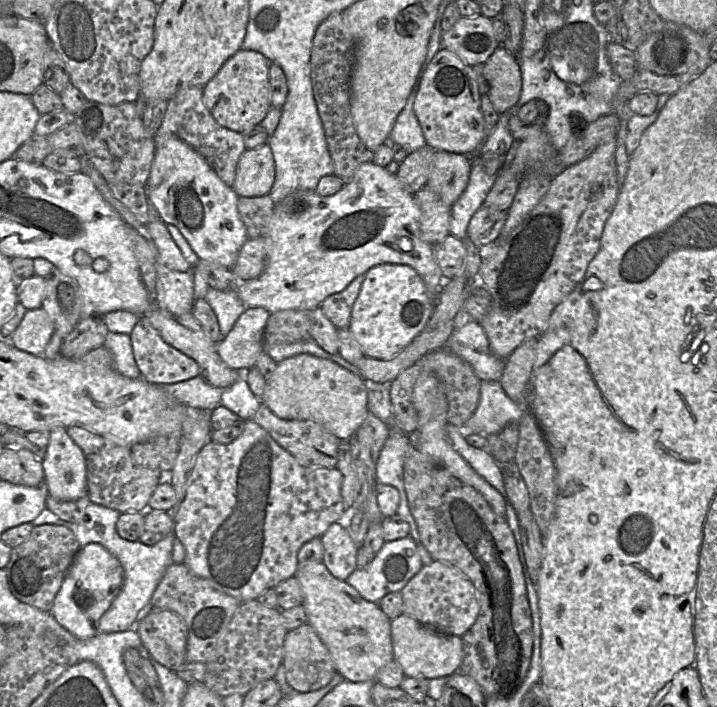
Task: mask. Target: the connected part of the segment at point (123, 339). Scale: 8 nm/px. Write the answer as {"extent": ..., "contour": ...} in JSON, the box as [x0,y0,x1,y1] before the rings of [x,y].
{"extent":[104,331,140,379],"contour":[[[109,331],[106,335],[104,346],[113,356],[116,371],[128,378],[137,379],[140,377],[129,334]]]}

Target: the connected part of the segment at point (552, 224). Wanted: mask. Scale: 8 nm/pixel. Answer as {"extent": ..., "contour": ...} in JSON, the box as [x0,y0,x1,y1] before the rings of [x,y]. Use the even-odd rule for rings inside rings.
{"extent":[478,137,620,360],"contour":[[[613,137],[601,143],[587,158],[568,167],[564,167],[562,171],[552,179],[547,192],[539,203],[522,219],[510,234],[502,234],[501,231],[497,239],[480,247],[481,265],[478,272],[478,280],[489,291],[491,295],[491,305],[479,323],[485,330],[491,350],[498,357],[506,360],[521,343],[527,339],[539,337],[547,329],[553,310],[570,294],[573,288],[583,278],[589,263],[598,252],[604,225],[614,209],[620,191],[620,186],[617,181],[615,151],[616,137]]]}

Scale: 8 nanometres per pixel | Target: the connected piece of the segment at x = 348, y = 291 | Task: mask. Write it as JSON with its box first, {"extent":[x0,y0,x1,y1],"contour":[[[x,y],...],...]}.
{"extent":[319,274,365,329],"contour":[[[365,274],[357,276],[344,290],[330,295],[319,305],[337,329],[349,328],[352,308],[364,279]]]}

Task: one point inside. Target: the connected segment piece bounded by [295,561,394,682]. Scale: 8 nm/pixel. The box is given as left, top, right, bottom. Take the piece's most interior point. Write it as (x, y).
(357, 633)

